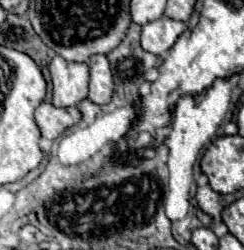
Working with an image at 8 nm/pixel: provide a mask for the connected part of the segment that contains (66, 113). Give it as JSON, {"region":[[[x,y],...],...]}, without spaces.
{"region":[[[43,102],[35,110],[35,120],[41,128],[41,134],[49,140],[55,140],[59,134],[63,134],[67,128],[75,126],[81,120],[81,112],[77,106],[57,108],[51,102]]]}

